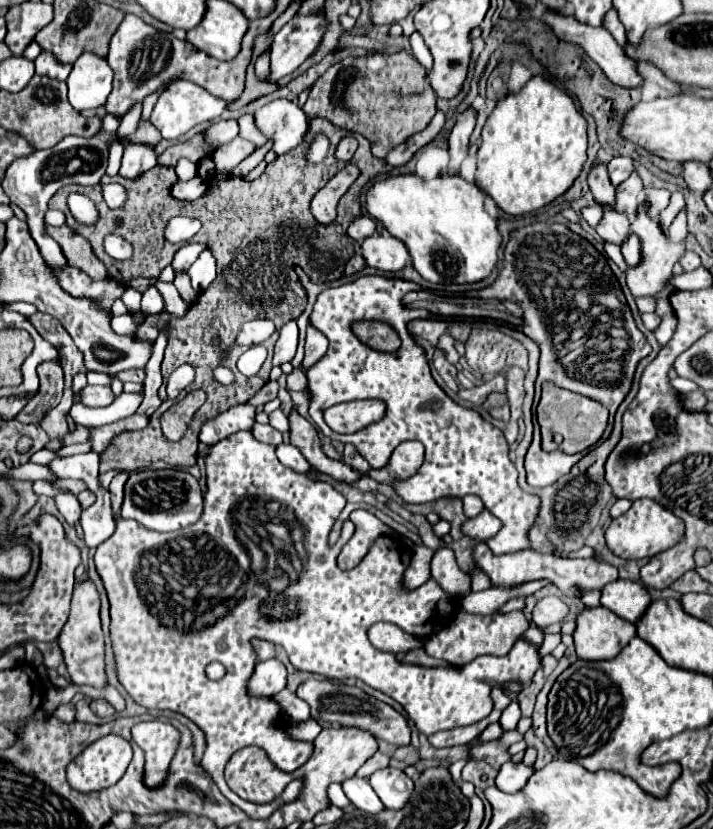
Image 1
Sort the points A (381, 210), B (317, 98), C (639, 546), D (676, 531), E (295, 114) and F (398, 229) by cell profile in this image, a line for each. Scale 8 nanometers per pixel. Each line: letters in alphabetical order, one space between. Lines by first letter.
A F
B
C D
E

